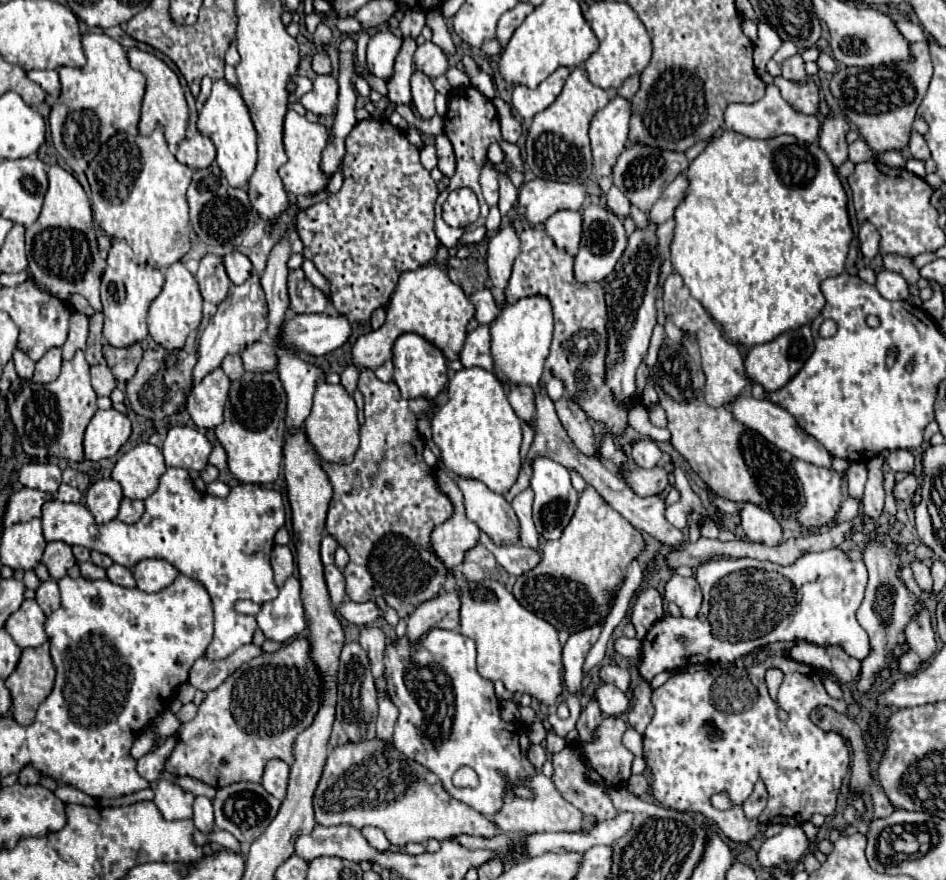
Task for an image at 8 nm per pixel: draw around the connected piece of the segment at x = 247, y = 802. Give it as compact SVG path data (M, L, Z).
M250 781L220 787L212 805L216 815L216 829L230 831L242 843L244 851L250 847L254 839L262 835L266 825L270 825L270 821L276 817L280 809L280 801L276 797L272 797L260 783L250 783Z

